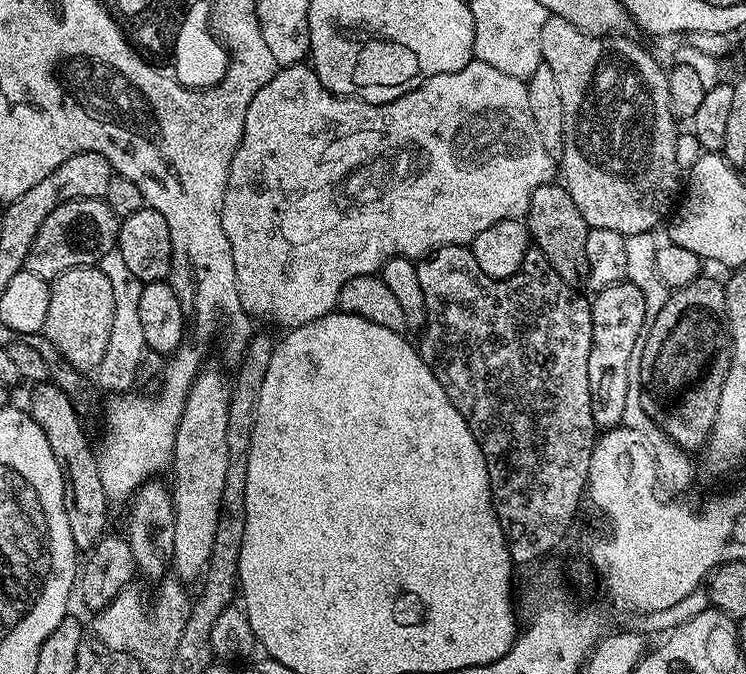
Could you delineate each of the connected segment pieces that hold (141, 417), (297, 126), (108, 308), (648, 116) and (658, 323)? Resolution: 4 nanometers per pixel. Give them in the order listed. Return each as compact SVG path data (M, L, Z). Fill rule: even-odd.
M185 342L176 349L164 368L164 381L160 384L160 393L153 400L144 396L135 396L129 390L116 394L104 408L104 437L98 444L98 459L102 486L113 501L131 497L140 489L140 485L149 478L159 477L159 472L167 473L172 463L174 438L178 422L182 418L184 400L196 376L205 363L204 352L196 344Z
M473 58L461 72L443 72L438 74L434 78L427 80L422 86L410 90L410 94L402 94L402 98L398 98L394 102L386 102L385 104L371 104L365 100L357 100L355 96L335 96L329 88L322 86L316 69L307 63L301 62L281 67L274 74L274 78L270 78L270 82L266 82L266 86L262 86L262 90L258 90L258 94L254 94L254 102L250 102L250 110L246 110L244 137L234 154L234 158L230 162L230 174L226 182L226 198L222 202L222 230L226 230L226 238L230 238L234 270L236 271L238 298L249 317L255 318L257 321L259 321L258 319L269 320L272 324L281 324L281 329L284 330L306 326L306 322L314 322L318 318L328 315L329 312L336 308L338 294L342 290L342 286L346 286L346 282L350 282L350 278L355 276L371 276L379 273L380 268L385 262L395 256L423 258L435 252L437 248L444 248L448 244L471 245L473 238L478 234L482 234L482 230L486 230L489 226L494 226L494 222L519 220L527 217L528 207L530 206L530 194L534 194L534 190L538 190L538 186L553 183L553 180L554 158L548 153L546 146L542 146L542 138L538 138L538 125L535 124L534 114L530 111L527 83L514 78L510 74L502 74L502 70L494 70L494 66L486 66L486 62Z
M99 266L66 270L51 281L50 306L42 335L62 354L70 366L85 374L95 373L110 343L110 326L114 326L114 290L110 278Z
M549 15L546 26L542 26L540 39L540 59L550 70L554 70L554 79L558 81L558 91L562 94L562 114L566 114L564 127L564 153L558 158L558 172L562 177L564 189L574 198L574 206L582 210L582 218L586 218L589 228L602 230L618 230L623 236L633 236L643 232L652 232L660 219L667 217L673 211L674 201L682 188L682 171L678 166L675 154L675 140L678 135L678 121L670 110L670 90L668 89L667 71L643 48L632 40L627 40L624 34L609 34L606 36L591 36L588 32L578 30L566 18Z
M701 278L690 282L690 286L685 288L677 288L671 293L666 302L666 306L662 306L662 310L658 310L656 316L651 317L652 325L649 330L649 337L646 339L646 346L642 350L642 362L641 362L641 388L643 406L648 413L651 423L657 424L663 434L669 441L676 444L677 447L684 450L688 454L694 453L697 450L703 449L704 442L707 440L710 430L714 426L714 414L716 413L716 407L718 406L718 398L722 394L722 382L726 378L728 373L728 357L730 355L730 341L728 338L728 329L726 327L726 294L724 293L723 283L718 279L707 280L707 278Z

